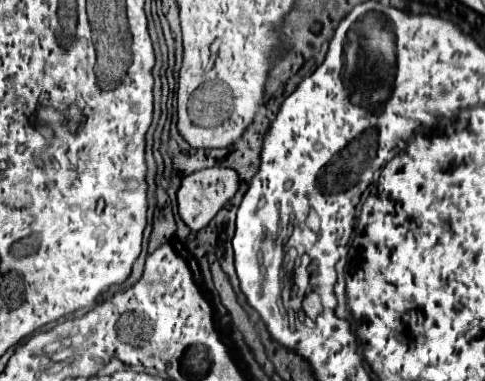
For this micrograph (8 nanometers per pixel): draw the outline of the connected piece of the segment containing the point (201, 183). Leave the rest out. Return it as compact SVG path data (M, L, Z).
M225 167L201 169L201 171L195 171L187 177L183 177L181 187L177 191L177 209L179 209L181 219L193 233L197 233L199 229L209 225L209 221L217 215L217 211L235 195L237 187L239 187L237 173L233 169L225 169Z

